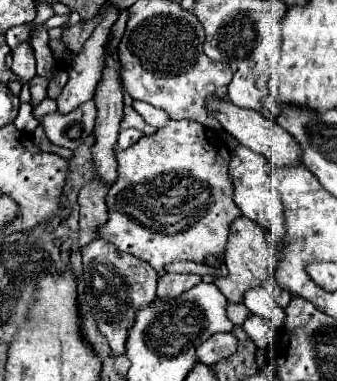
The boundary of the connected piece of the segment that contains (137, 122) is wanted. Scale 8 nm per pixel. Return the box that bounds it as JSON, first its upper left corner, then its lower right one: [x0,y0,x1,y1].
[120,106,157,134]

